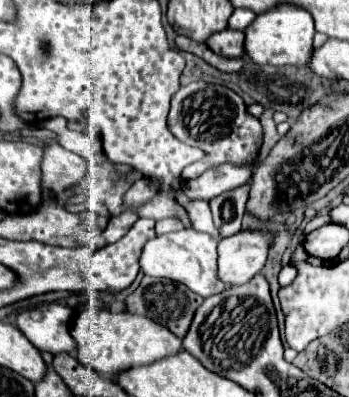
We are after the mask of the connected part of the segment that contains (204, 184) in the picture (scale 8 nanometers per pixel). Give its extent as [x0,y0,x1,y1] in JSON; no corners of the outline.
[186,163,254,199]

